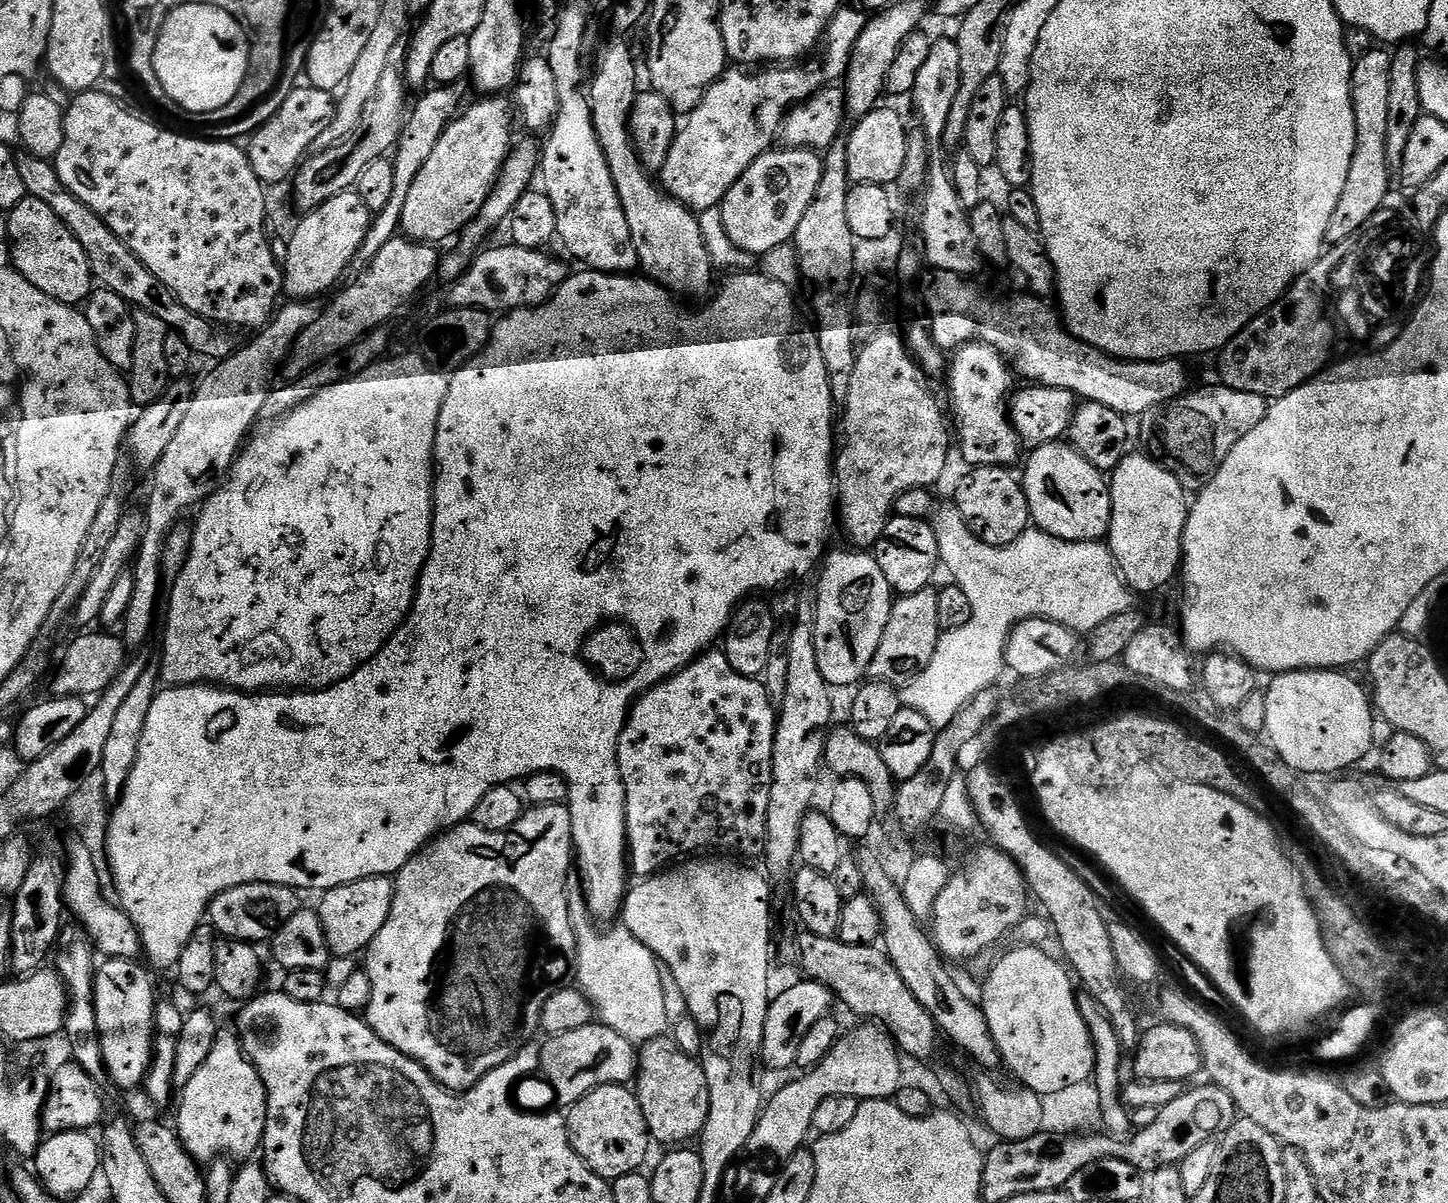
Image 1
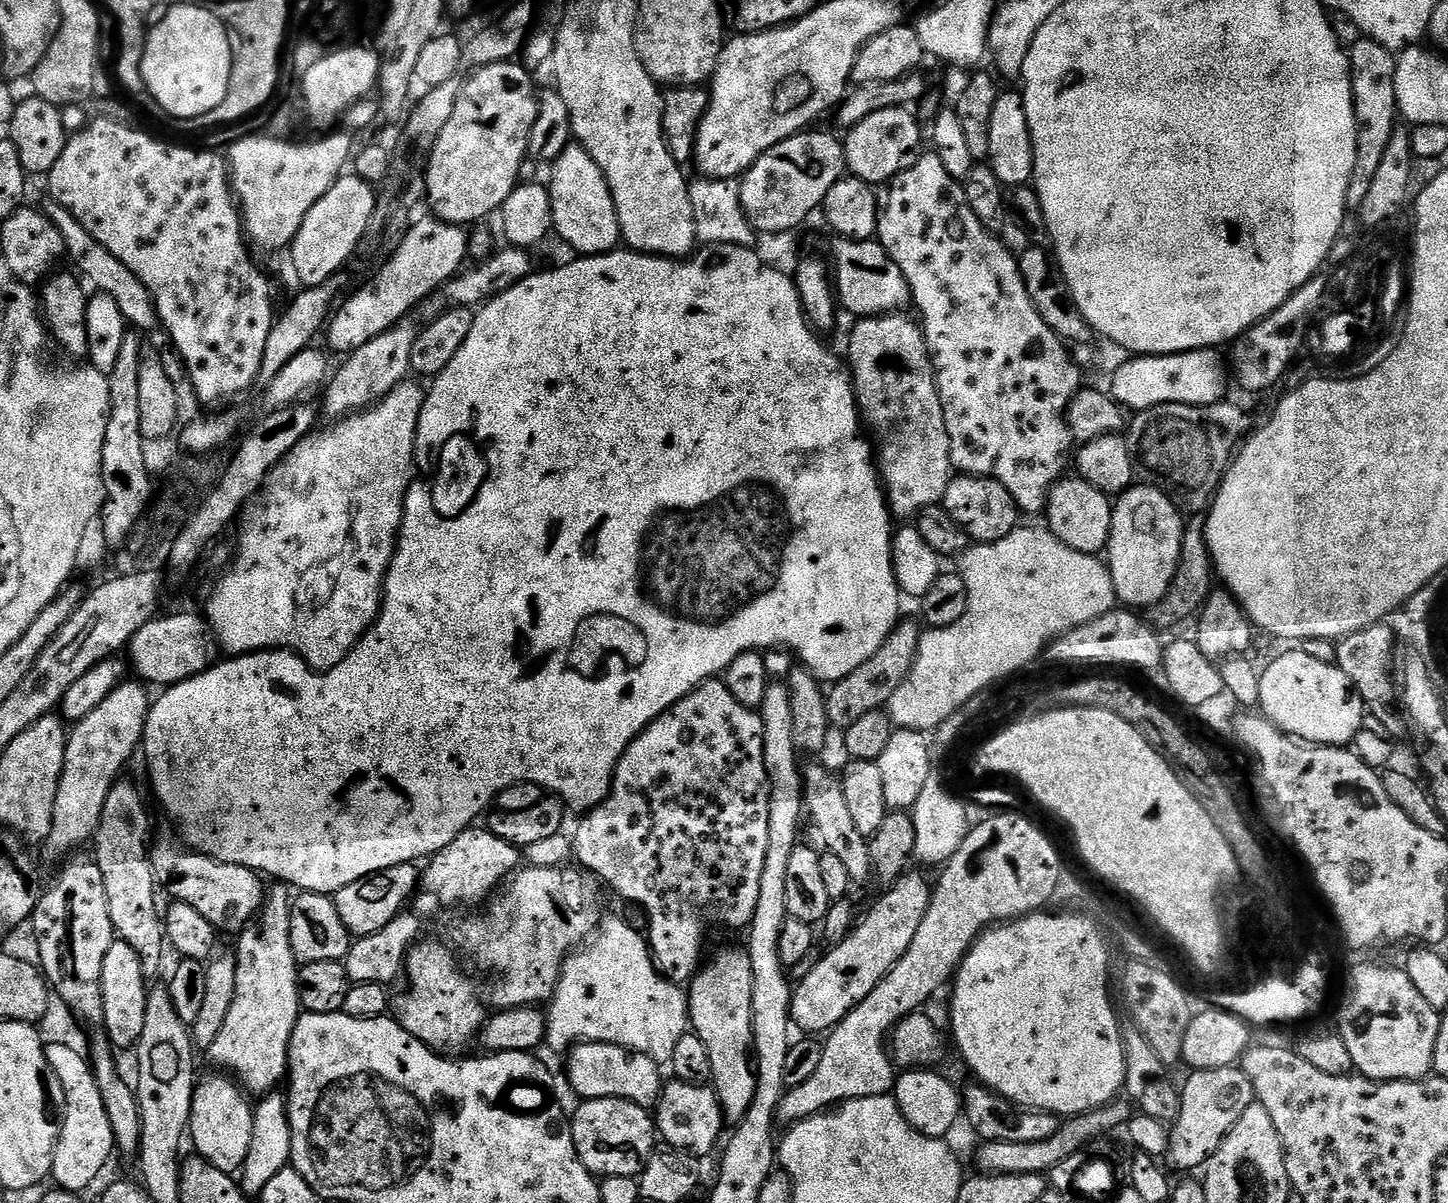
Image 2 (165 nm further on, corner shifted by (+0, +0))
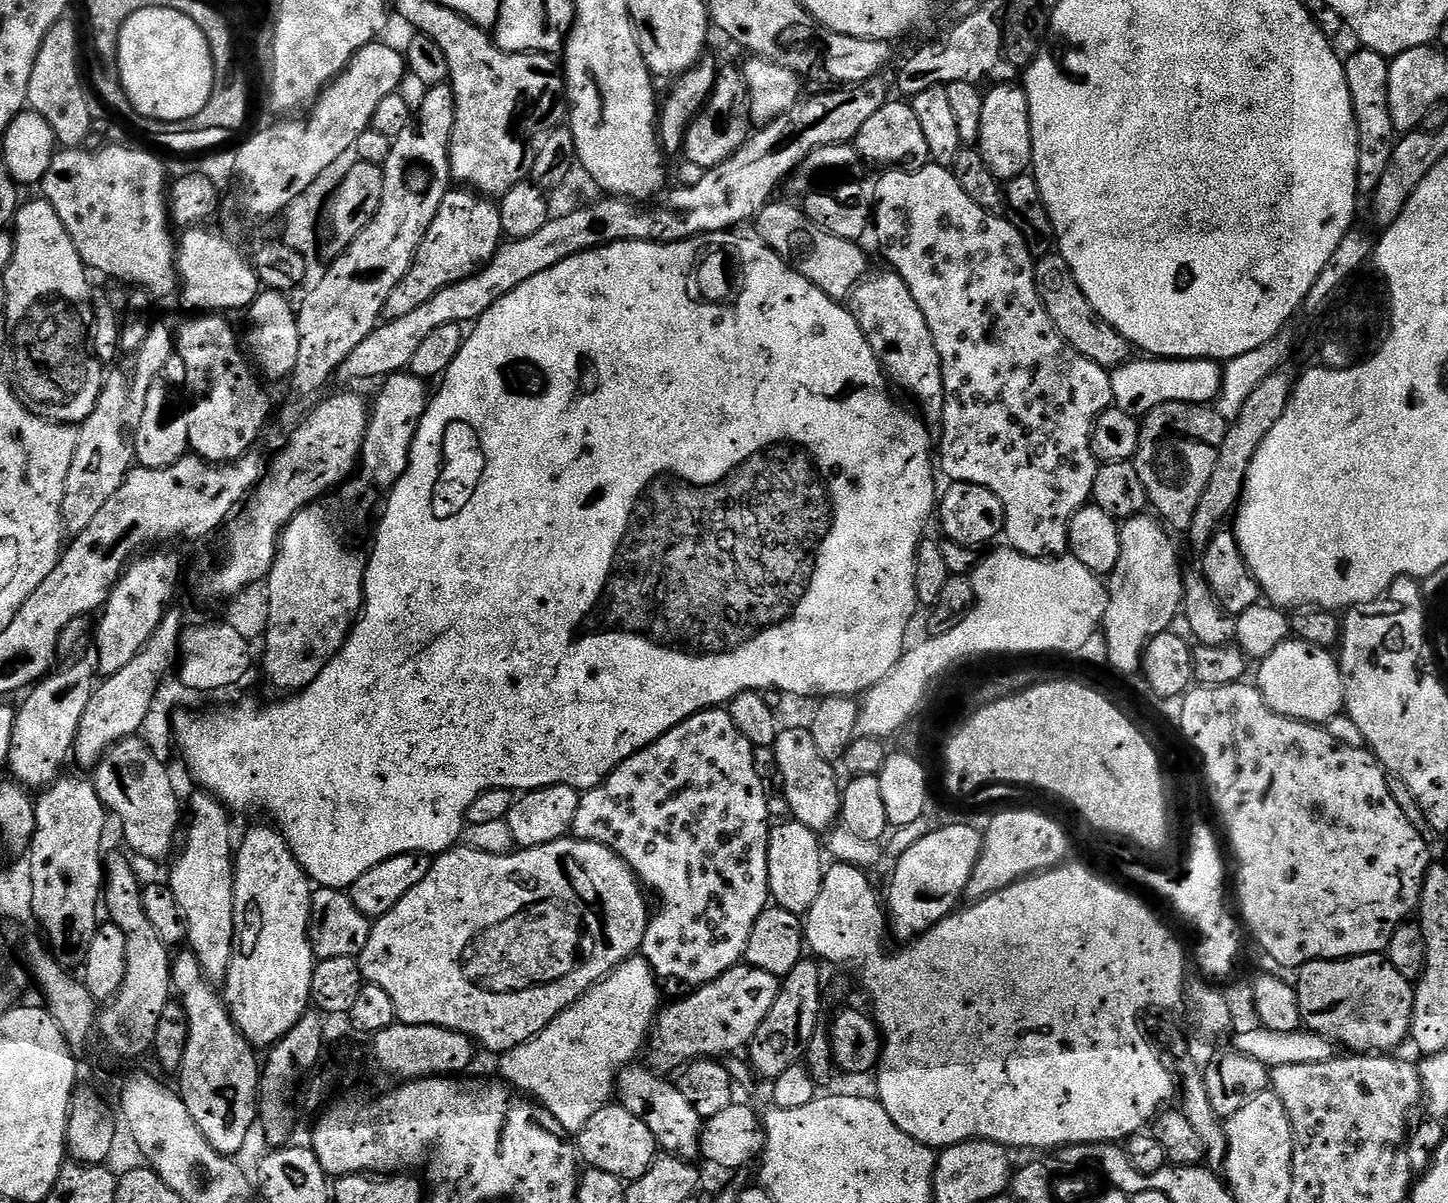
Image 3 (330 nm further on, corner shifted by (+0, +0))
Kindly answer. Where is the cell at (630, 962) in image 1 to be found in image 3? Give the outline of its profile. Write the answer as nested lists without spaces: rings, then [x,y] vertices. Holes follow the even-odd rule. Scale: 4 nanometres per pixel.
[[[637,954],[622,961],[607,978],[599,980],[587,994],[578,998],[578,1002],[568,1007],[568,1024],[564,1024],[566,1020],[563,1015],[554,1018],[554,1022],[550,1022],[550,1026],[543,1028],[537,1036],[503,1053],[499,1060],[500,1072],[505,1077],[501,1077],[513,1089],[531,1097],[549,1117],[553,1116],[557,1120],[555,1123],[565,1133],[579,1134],[582,1126],[586,1126],[586,1122],[590,1122],[590,1118],[594,1118],[594,1114],[598,1114],[598,1110],[602,1110],[613,1099],[618,1073],[635,1061],[632,1059],[643,1050],[644,1039],[647,1036],[649,1039],[661,1007],[656,984],[658,977],[644,961],[643,955]]]

